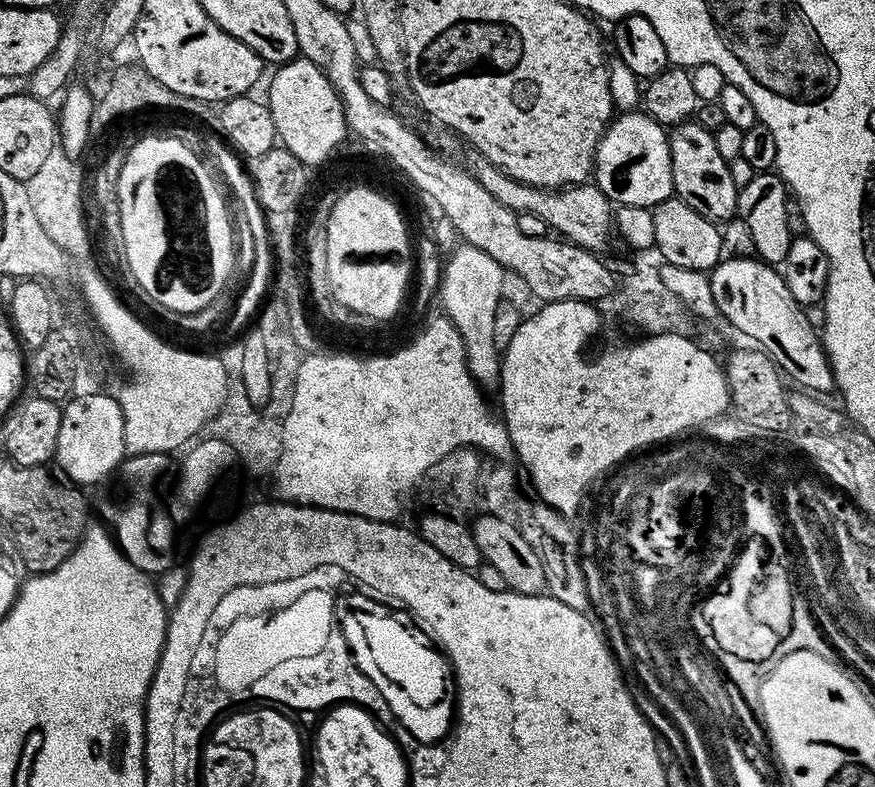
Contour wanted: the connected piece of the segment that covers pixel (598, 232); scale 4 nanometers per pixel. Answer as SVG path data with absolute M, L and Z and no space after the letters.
M483 158L477 159L477 164L471 166L470 172L475 176L476 181L484 187L489 194L498 202L502 202L502 206L511 208L513 212L519 214L529 210L544 210L540 208L556 208L556 224L554 220L554 228L556 228L561 237L571 244L577 244L578 247L588 249L595 254L604 254L604 251L612 244L612 234L614 238L614 204L606 198L606 194L602 194L602 190L596 187L595 183L585 182L583 184L574 184L559 190L551 188L535 188L529 184L518 182L514 178L510 178L502 170L498 170L489 160Z

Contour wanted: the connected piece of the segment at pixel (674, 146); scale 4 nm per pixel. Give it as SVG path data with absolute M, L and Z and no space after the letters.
M695 119L686 120L668 132L668 145L672 163L672 190L678 199L710 221L733 219L737 215L738 189L734 178L730 178L728 161L718 154L714 132L702 127Z

